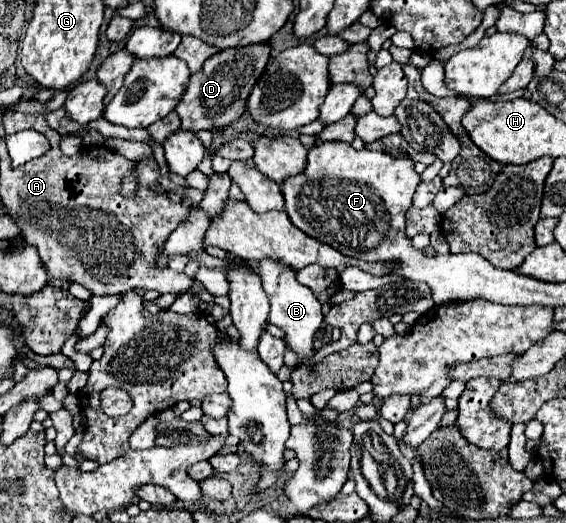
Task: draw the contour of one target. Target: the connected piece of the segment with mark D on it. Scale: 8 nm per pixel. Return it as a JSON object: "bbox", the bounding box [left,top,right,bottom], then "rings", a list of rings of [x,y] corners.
{"bbox":[175,43,269,133],"rings":[[[267,43],[227,49],[227,51],[219,51],[213,57],[209,57],[203,63],[203,67],[191,75],[187,91],[183,93],[175,109],[181,119],[181,129],[191,131],[191,133],[197,133],[203,129],[213,131],[213,129],[225,129],[227,125],[237,121],[245,113],[251,87],[257,83],[267,61],[269,61]]]}

